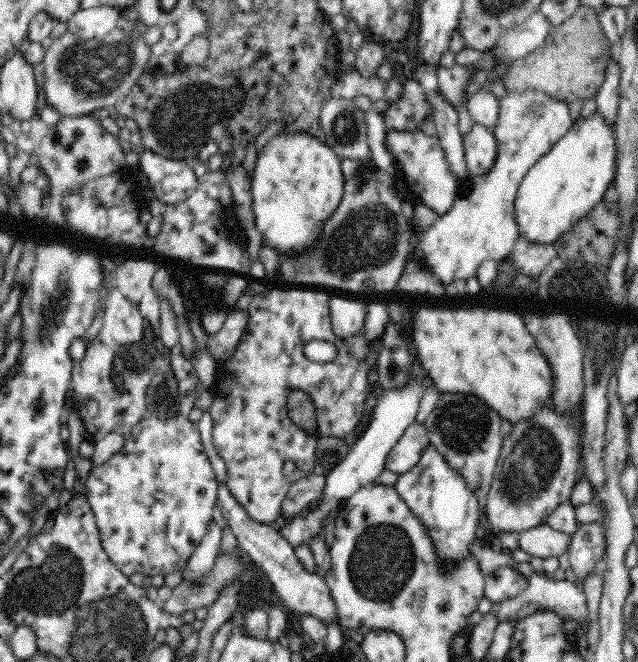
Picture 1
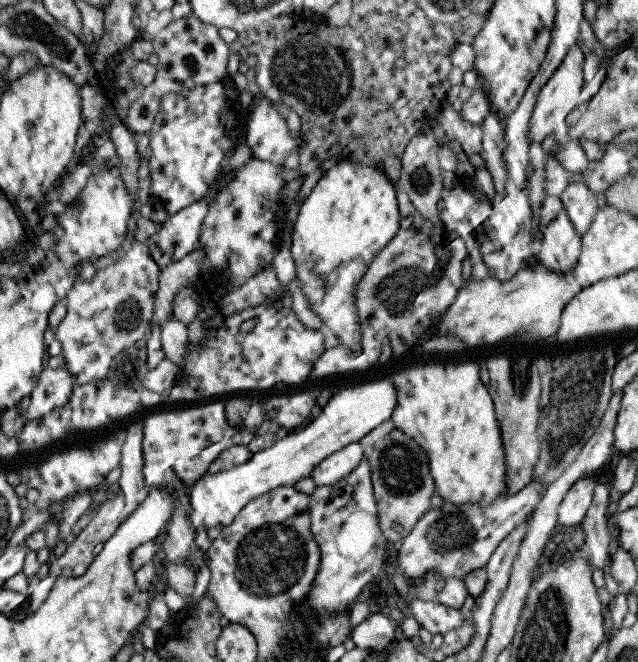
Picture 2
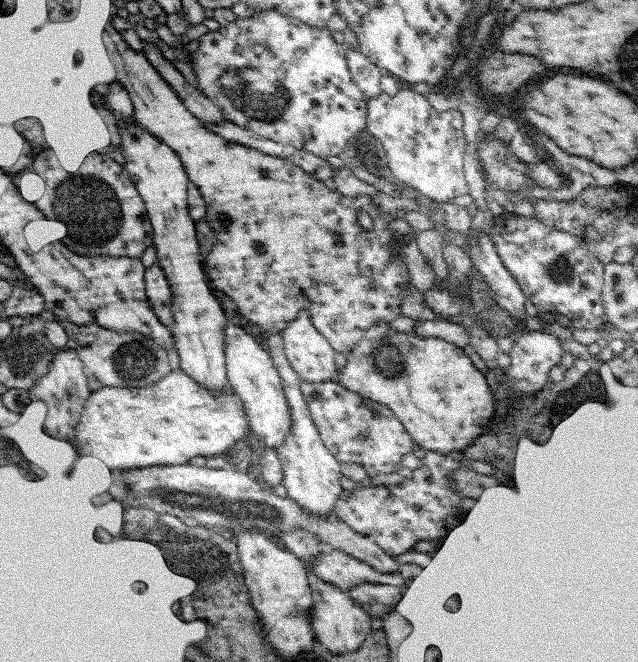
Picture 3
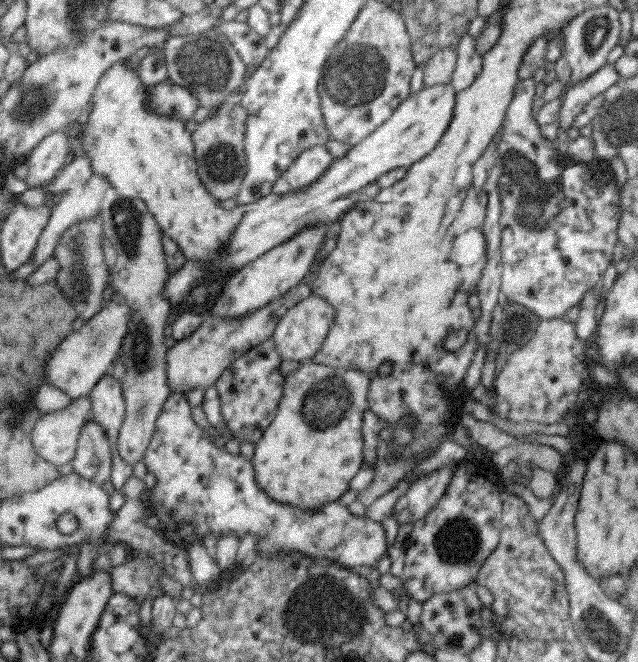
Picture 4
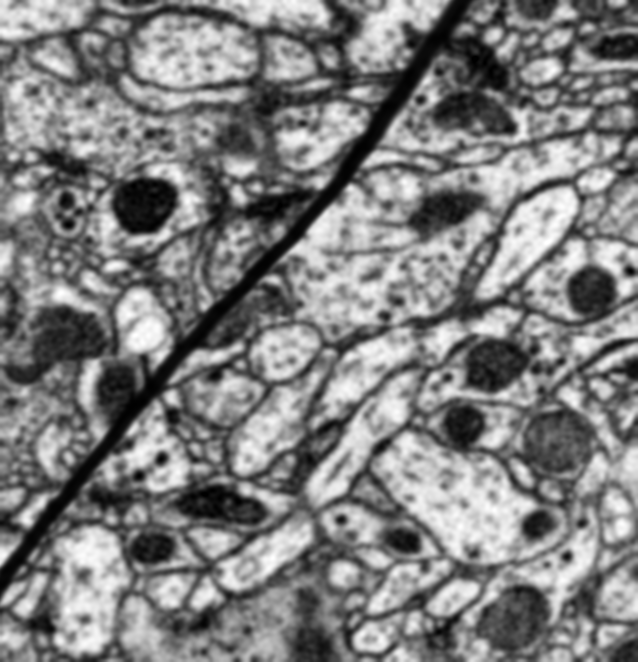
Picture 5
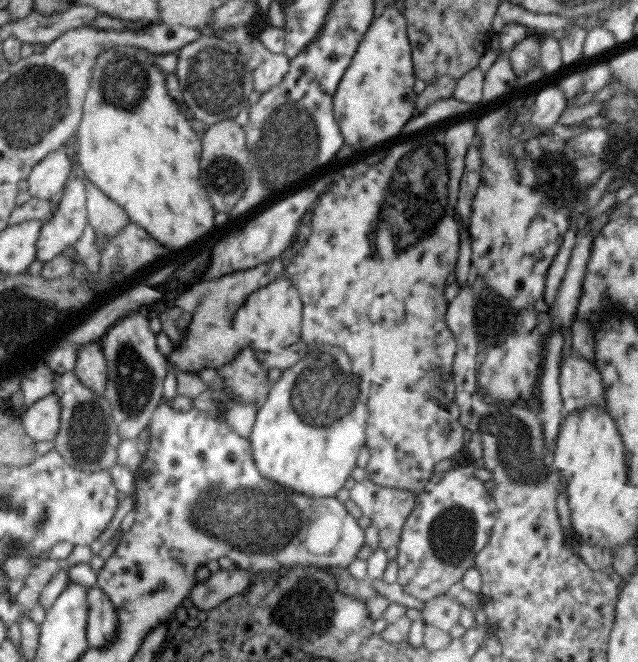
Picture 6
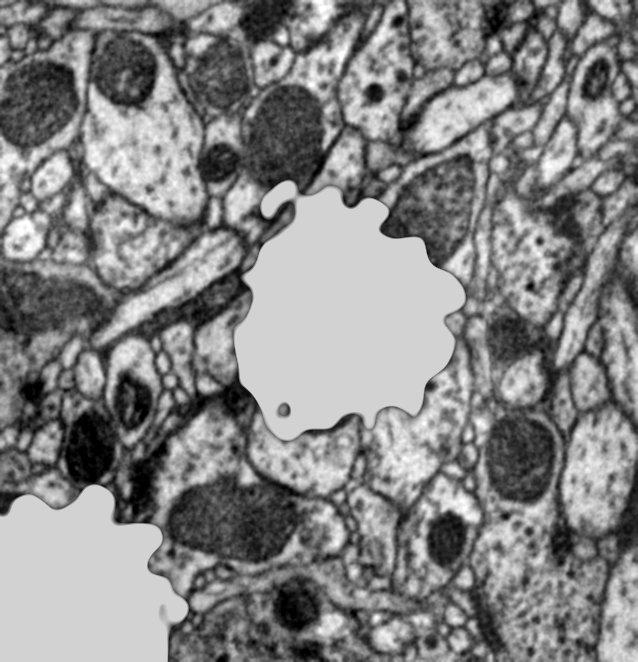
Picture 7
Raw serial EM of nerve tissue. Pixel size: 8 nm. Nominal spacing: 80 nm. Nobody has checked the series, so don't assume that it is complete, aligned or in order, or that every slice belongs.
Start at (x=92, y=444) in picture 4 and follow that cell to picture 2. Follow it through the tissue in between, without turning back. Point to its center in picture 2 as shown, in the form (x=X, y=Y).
(x=581, y=204)

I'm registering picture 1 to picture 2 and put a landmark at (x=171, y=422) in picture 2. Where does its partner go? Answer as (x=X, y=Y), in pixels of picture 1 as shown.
(x=248, y=456)

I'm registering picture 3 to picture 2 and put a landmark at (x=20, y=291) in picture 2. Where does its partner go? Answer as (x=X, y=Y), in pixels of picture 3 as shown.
(x=458, y=68)

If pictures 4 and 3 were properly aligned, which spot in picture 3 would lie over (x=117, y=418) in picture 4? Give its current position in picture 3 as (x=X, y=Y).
(x=341, y=560)

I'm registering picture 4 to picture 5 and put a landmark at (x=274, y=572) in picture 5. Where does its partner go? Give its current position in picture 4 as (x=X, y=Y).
(x=81, y=336)

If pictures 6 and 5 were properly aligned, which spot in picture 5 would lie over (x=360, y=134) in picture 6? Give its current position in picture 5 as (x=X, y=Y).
(x=543, y=293)

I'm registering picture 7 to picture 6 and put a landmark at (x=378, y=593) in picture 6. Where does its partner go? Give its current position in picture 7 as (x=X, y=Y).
(x=372, y=597)

